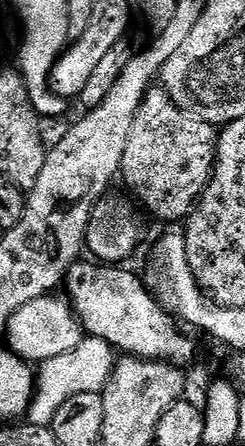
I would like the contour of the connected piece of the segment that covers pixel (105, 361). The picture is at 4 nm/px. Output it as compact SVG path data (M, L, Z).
M87 336L72 351L66 351L65 354L43 362L34 381L32 404L28 406L27 420L33 425L51 426L55 422L56 412L70 399L83 398L84 393L99 394L112 378L112 367L117 360L117 354L108 342Z

